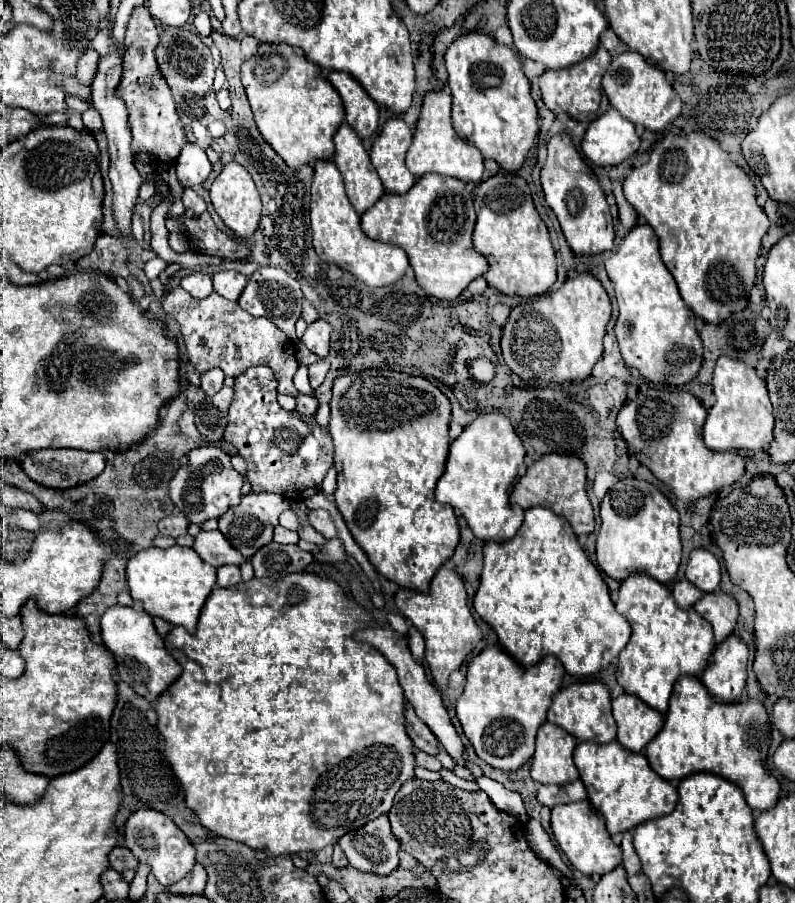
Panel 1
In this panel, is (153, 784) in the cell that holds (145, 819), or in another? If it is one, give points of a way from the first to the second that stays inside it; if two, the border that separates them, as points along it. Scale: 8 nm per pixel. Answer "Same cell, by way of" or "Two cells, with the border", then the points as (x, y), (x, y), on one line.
Two cells, with the border (122, 832), (128, 818), (134, 812), (141, 809), (157, 810), (159, 813), (165, 814), (183, 831)

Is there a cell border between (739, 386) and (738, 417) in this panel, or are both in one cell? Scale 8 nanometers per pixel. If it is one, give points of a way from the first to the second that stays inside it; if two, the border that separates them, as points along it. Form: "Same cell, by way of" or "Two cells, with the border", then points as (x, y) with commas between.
Same cell, by way of (734, 402)

